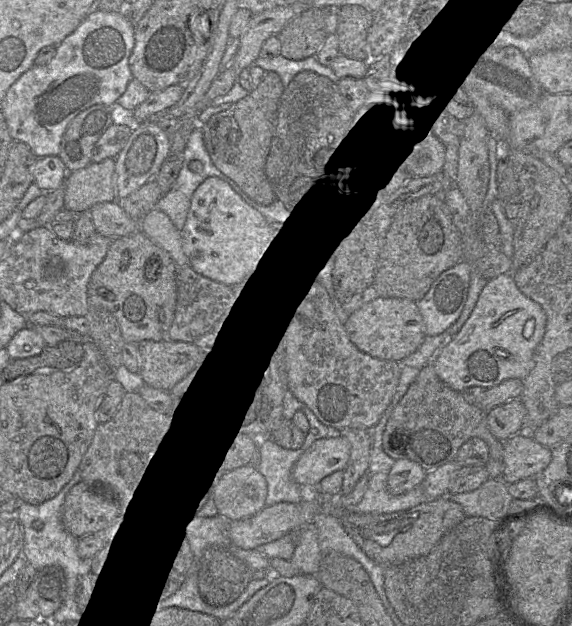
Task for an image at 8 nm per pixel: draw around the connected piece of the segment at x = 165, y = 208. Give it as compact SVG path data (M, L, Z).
M196 127L183 151L183 166L178 178L157 202L157 208L170 217L178 230L185 225L194 191L208 177L221 178L230 186L229 181L235 182L214 165L205 147L202 129Z

